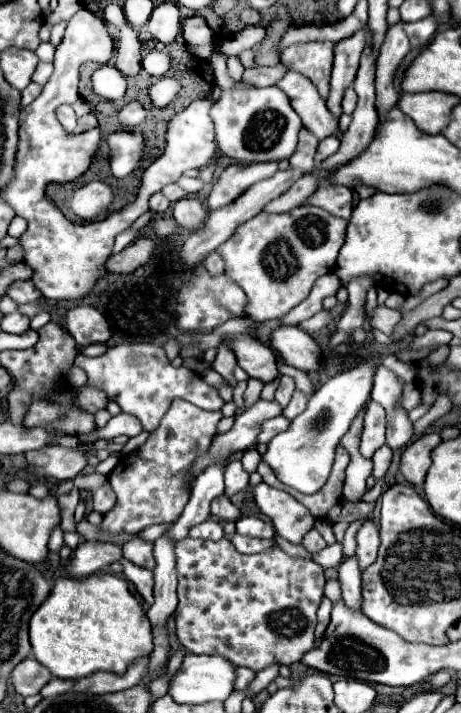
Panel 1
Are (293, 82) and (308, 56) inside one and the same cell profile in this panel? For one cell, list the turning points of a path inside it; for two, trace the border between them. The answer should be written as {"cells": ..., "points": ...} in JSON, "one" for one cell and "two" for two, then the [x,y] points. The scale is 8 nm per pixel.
{"cells":"two","points":[[290,71],[300,72],[303,76],[309,78],[309,80],[311,80],[311,82],[317,87],[319,94],[324,99],[326,99]]}

